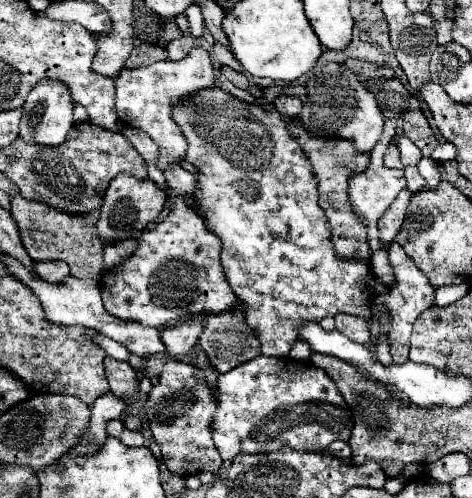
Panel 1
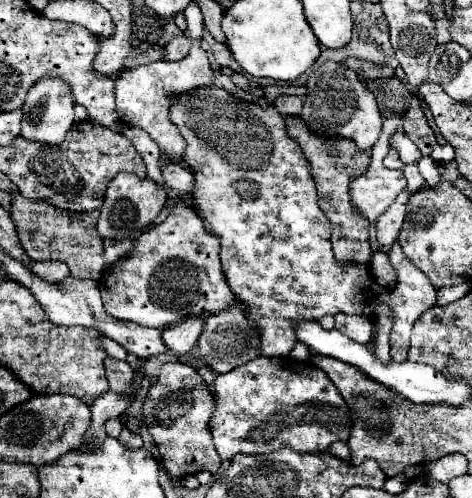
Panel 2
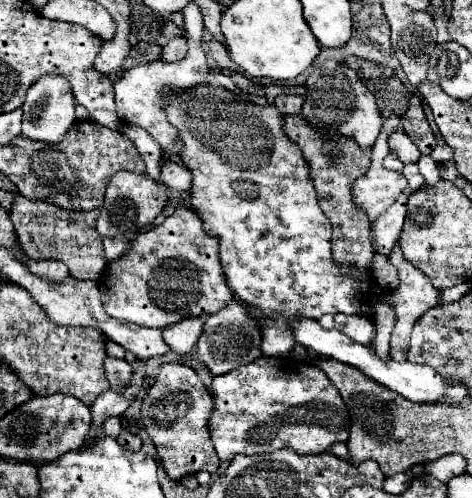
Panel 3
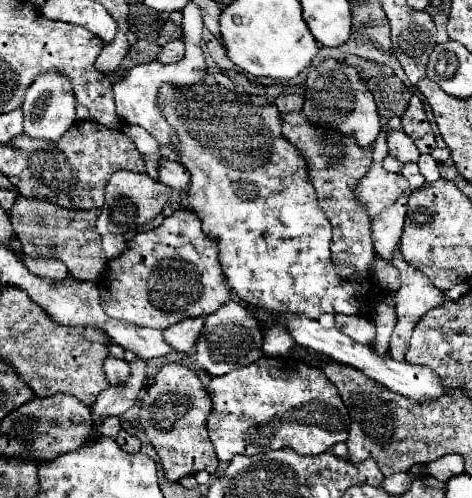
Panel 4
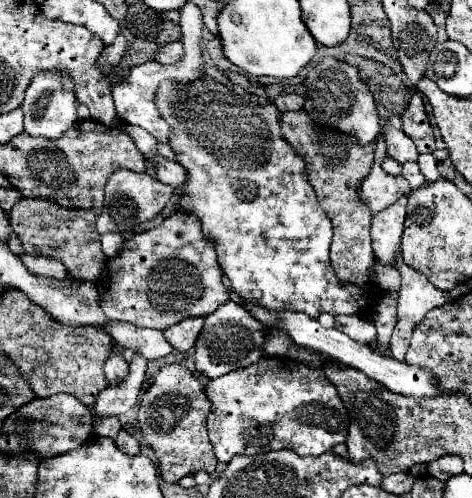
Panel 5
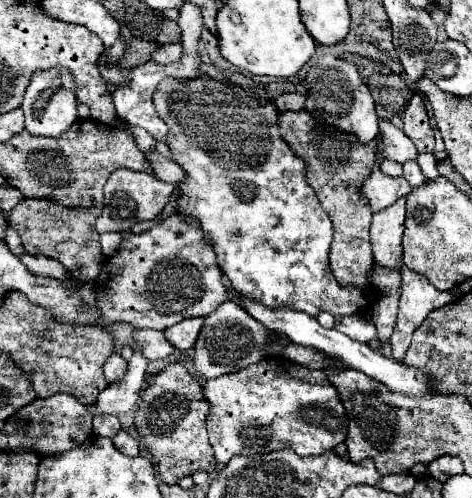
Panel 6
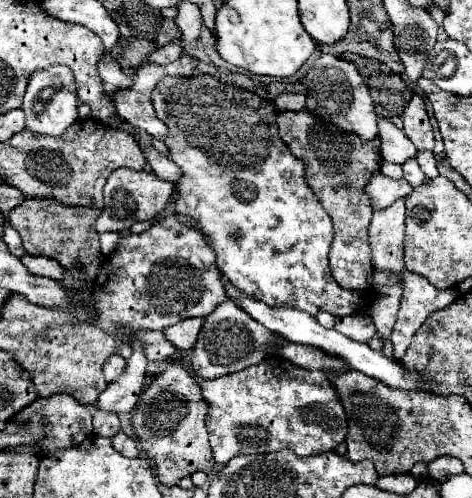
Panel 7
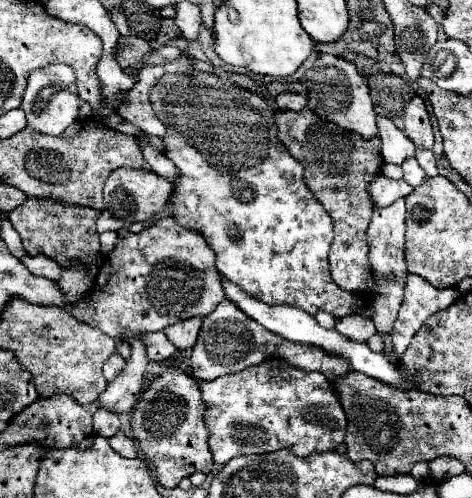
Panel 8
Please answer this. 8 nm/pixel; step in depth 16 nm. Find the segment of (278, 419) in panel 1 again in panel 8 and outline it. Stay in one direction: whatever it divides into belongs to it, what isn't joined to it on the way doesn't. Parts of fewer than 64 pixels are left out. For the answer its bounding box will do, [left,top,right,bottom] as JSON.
[200,360,346,464]

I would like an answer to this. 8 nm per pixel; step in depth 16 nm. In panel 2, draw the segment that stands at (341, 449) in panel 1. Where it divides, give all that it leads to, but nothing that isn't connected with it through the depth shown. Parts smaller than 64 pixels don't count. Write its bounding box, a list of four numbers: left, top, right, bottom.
[327,441,350,460]

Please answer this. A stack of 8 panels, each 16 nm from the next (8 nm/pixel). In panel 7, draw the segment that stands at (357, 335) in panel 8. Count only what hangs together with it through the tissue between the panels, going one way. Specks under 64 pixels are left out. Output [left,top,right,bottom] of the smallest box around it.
[336,314,376,342]

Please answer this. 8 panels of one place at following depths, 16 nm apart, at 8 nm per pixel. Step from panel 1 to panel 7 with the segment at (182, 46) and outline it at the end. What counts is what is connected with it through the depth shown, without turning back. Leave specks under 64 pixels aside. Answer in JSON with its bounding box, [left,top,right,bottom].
[148,44,182,64]

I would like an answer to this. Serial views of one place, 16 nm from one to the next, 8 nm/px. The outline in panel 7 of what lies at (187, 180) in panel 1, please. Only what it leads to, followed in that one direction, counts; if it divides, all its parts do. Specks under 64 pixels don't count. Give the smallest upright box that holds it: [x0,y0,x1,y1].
[142,146,182,184]

